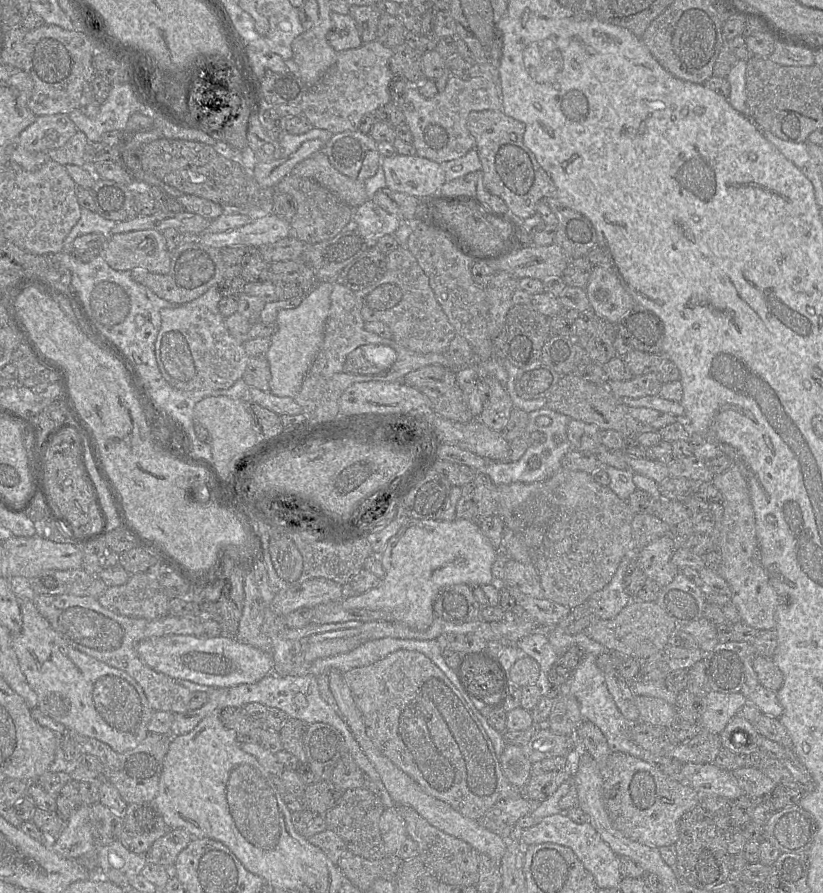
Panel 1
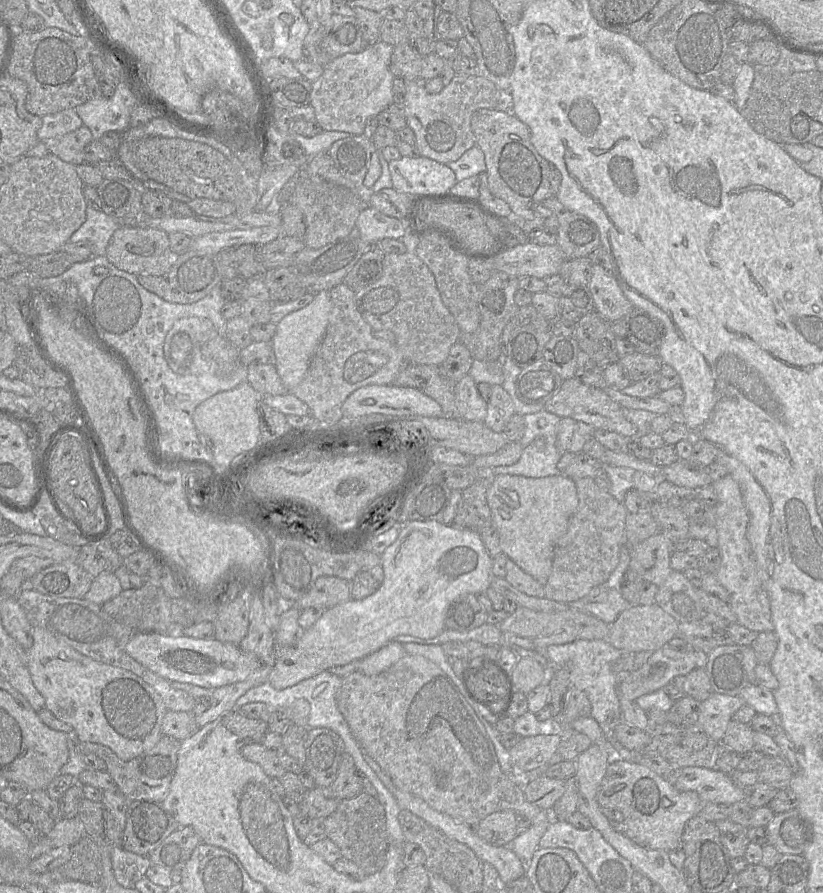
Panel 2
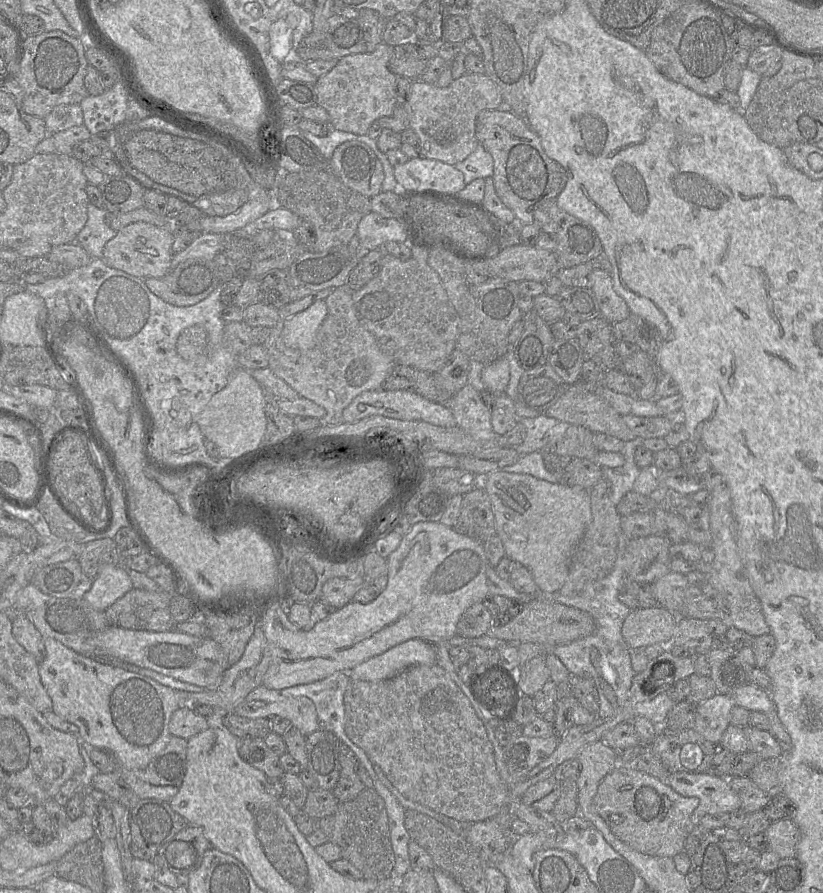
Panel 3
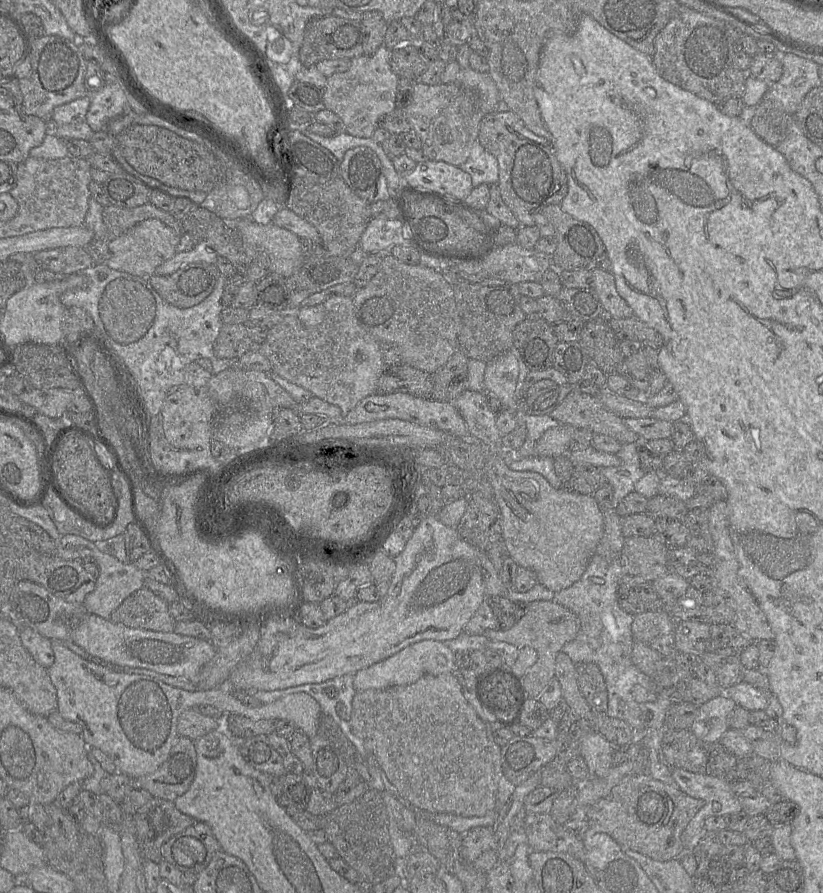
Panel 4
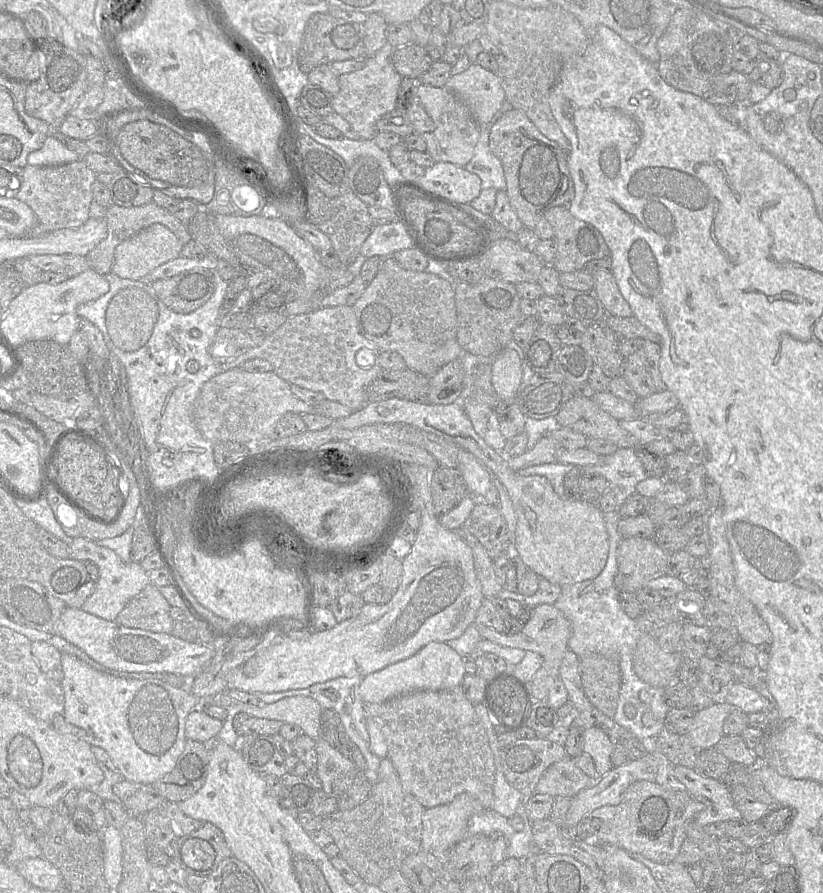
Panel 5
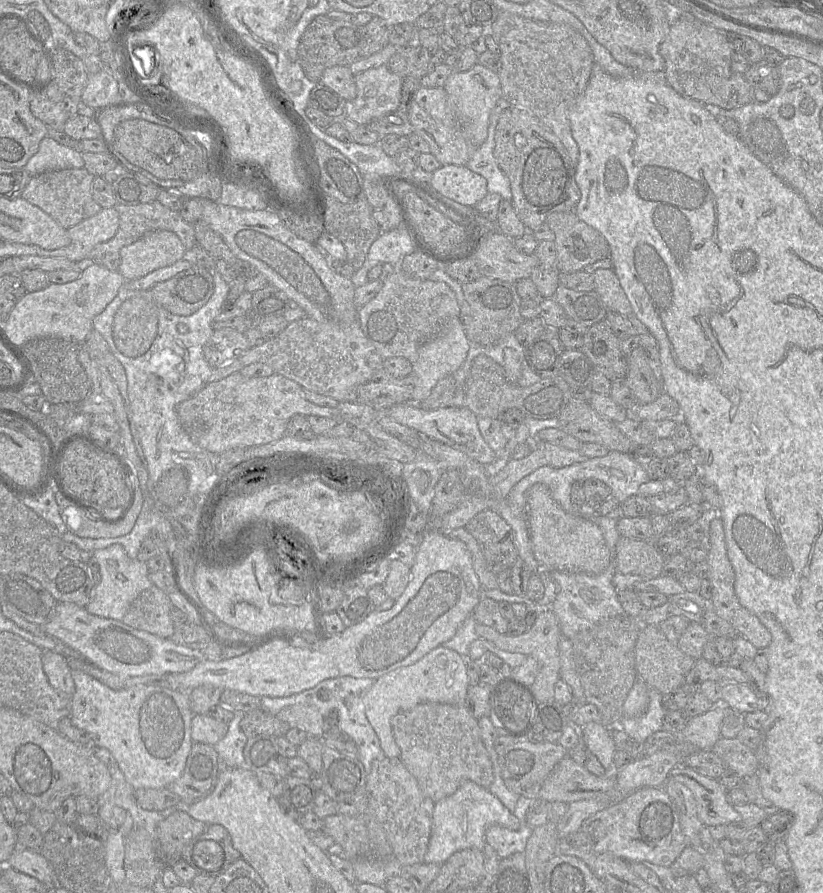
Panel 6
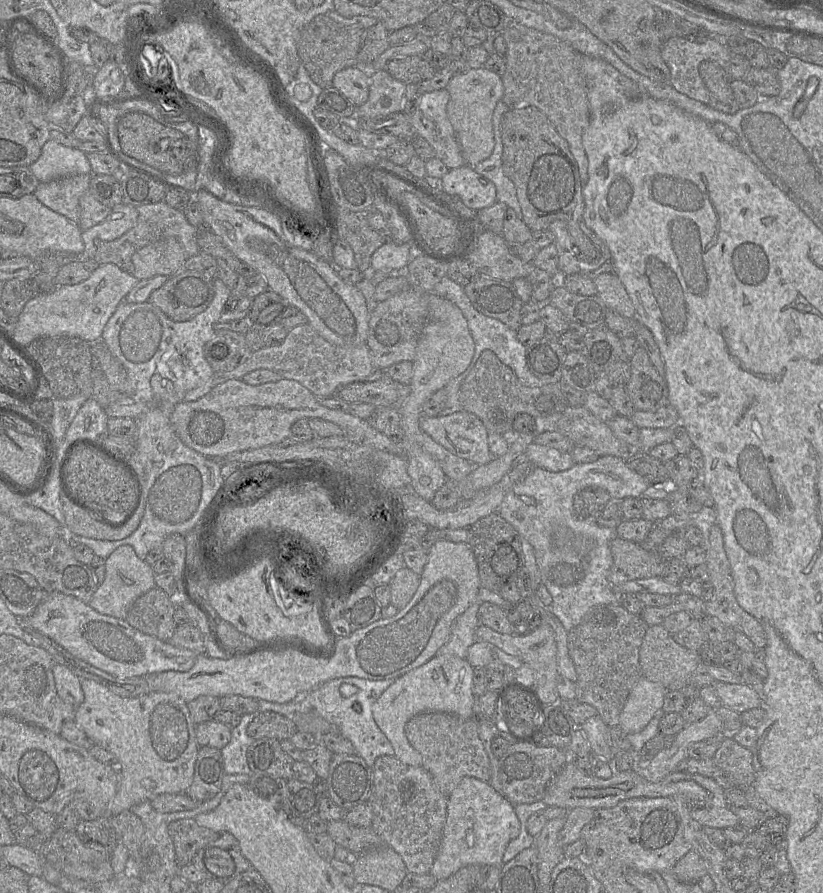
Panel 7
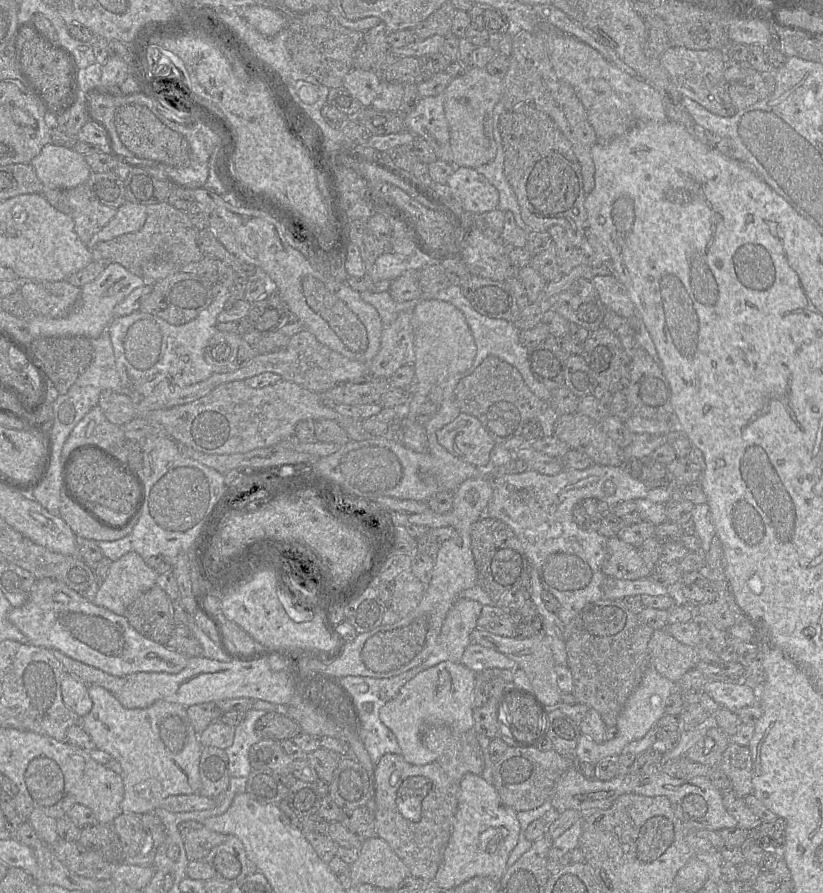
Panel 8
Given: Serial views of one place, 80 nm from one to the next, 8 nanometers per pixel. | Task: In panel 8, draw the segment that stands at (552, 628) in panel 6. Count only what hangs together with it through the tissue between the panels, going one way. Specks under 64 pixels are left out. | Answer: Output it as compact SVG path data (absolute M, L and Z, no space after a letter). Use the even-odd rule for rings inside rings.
M475 628L470 634L471 643L491 648L505 655L516 663L516 667L522 669L527 675L532 690L538 698L548 707L558 707L561 703L561 691L557 684L557 674L555 672L555 661L550 648L547 636L543 632L538 632L528 639L516 639L515 637L503 637L492 634L485 630Z

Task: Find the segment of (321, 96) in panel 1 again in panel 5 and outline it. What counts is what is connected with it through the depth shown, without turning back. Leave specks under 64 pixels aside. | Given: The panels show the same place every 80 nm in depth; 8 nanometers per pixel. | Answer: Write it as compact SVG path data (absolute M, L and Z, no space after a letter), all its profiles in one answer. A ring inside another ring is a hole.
M386 44L367 58L361 69L338 76L339 91L333 95L333 111L342 116L362 140L373 139L377 133L377 121L397 107L402 77L393 68L391 62L393 50L393 47Z

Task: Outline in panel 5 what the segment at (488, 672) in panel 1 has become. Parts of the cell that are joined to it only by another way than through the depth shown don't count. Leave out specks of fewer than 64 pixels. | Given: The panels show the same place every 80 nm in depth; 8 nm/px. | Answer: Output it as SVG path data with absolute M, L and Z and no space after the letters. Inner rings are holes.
M497 675L489 681L484 704L491 721L497 717L509 730L520 727L529 716L524 689L512 677Z

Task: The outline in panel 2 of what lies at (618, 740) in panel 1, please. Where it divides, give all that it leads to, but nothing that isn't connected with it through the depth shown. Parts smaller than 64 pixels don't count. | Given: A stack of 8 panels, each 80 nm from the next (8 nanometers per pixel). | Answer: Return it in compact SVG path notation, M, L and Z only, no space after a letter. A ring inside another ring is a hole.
M575 640L561 645L548 646L544 651L548 658L555 662L555 671L562 668L569 671L570 687L584 691L591 703L590 716L594 718L609 742L609 750L613 756L638 762L641 756L637 751L626 749L613 738L613 730L622 722L620 699L618 697L619 678L613 671L613 664L623 652L614 648L605 640Z

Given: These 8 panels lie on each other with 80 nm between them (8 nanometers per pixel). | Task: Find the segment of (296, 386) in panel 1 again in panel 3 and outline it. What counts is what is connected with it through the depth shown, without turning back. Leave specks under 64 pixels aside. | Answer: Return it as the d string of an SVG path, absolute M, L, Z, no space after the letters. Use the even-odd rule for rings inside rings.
M325 299L315 300L305 310L283 320L282 341L290 348L300 350L311 348L326 314Z

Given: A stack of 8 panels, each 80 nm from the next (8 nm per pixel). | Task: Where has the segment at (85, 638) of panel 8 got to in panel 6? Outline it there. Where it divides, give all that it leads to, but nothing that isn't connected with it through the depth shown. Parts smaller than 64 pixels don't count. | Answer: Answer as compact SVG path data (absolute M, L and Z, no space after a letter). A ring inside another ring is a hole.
M57 603L51 618L42 628L46 634L79 652L86 661L120 677L185 673L207 657L203 651L134 629L122 621L92 615L85 607L74 603Z

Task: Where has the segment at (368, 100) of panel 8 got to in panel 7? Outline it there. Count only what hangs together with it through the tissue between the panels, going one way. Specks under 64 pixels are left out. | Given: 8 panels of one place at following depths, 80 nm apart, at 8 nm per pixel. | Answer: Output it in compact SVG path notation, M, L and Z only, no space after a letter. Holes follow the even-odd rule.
M351 66L337 72L332 86L345 95L355 107L368 98L369 71L360 66Z

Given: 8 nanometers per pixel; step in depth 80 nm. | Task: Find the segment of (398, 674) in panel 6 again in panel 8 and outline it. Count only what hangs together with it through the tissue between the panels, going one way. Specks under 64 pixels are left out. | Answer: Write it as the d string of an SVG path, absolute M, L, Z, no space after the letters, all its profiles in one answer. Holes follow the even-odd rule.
M440 662L407 681L398 694L380 708L380 720L397 738L401 755L408 763L425 765L435 762L435 754L420 739L423 726L446 725L458 733L474 730L475 676L475 672L461 663Z

